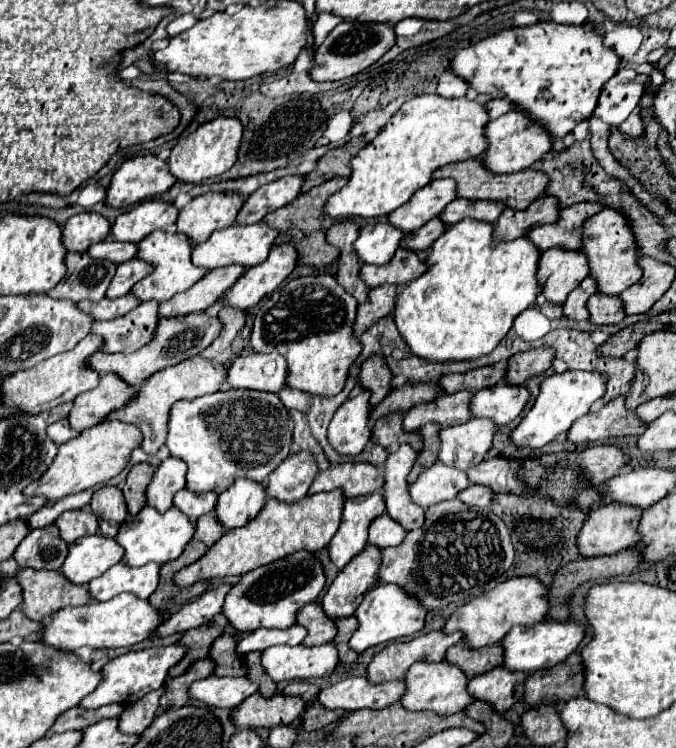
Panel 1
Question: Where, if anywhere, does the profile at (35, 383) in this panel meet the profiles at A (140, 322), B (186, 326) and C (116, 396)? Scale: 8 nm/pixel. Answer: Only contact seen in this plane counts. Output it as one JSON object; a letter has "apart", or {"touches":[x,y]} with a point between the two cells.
{"A":{"touches":[100,339]},"B":{"touches":[90,366]},"C":{"touches":[87,390]}}

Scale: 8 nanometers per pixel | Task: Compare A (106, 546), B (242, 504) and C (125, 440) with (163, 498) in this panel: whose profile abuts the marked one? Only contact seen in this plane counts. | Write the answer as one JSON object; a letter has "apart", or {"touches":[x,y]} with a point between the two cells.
{"A":"apart","B":"apart","C":"apart"}

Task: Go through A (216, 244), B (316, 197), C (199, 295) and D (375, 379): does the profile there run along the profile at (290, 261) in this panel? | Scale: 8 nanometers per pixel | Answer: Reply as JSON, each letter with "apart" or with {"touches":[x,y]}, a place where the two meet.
{"A":{"touches":[264,260]},"B":{"touches":[292,247]},"C":{"touches":[233,284]},"D":"apart"}

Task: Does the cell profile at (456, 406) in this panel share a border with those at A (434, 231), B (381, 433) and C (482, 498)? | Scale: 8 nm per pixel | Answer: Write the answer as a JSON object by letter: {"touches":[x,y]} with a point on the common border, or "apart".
{"A":"apart","B":{"touches":[404,428]},"C":"apart"}

